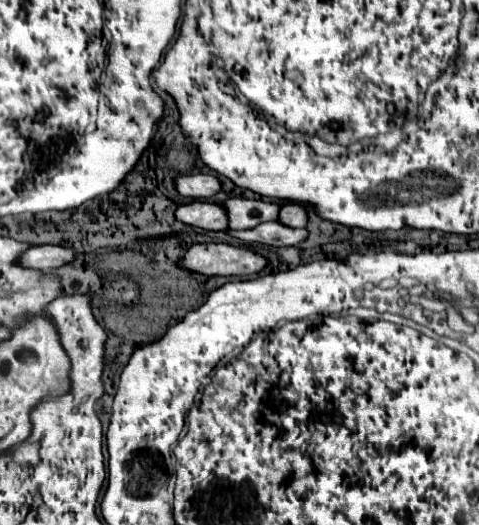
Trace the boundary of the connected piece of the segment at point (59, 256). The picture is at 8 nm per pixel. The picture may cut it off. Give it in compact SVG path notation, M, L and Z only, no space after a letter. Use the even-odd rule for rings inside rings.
M41 245L41 247L31 247L25 253L19 255L17 265L25 265L27 269L55 269L61 267L69 261L75 259L73 249L57 247L57 245Z

